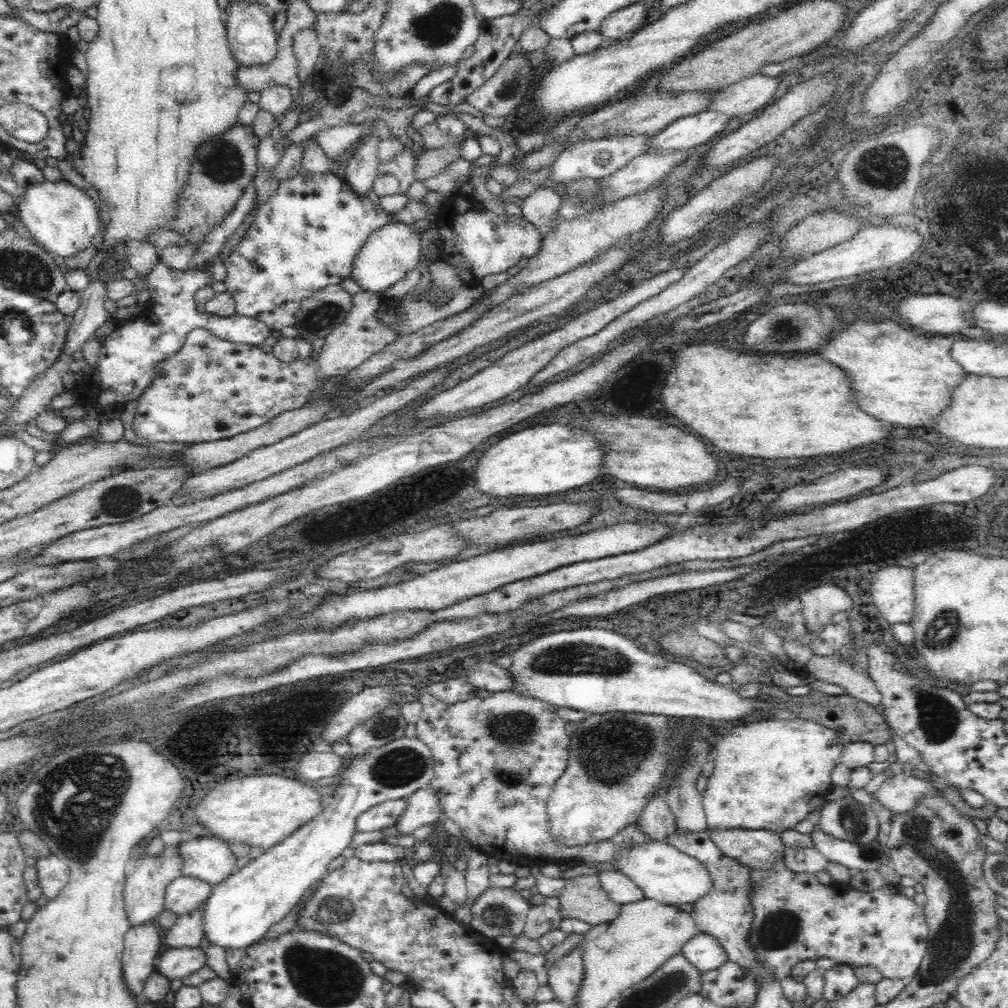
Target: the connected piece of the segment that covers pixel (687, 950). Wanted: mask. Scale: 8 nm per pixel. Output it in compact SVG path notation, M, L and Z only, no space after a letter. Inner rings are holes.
M702 932L687 940L681 952L702 973L722 966L729 959L724 947L714 936Z

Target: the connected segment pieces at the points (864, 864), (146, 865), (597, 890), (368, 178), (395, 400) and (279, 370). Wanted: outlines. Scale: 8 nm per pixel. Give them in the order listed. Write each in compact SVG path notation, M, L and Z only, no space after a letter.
M813 830L811 834L815 848L824 855L824 858L846 868L855 868L858 872L878 870L878 867L889 862L888 846L881 844L877 839L870 840L866 847L862 847L855 842L823 834L820 830Z
M164 845L158 855L147 853L135 862L133 872L125 876L123 900L127 919L131 926L153 922L158 914L165 910L165 890L167 884L182 875L183 856L179 854L179 845Z
M580 875L566 881L559 897L565 916L584 920L591 926L614 920L621 905L614 903L602 889L599 876Z
M373 132L362 134L354 142L354 152L346 160L346 168L342 177L360 196L366 196L366 192L372 188L376 176L378 176L378 145L381 138L373 135Z
M462 359L449 363L446 366L440 366L436 369L426 372L422 376L407 381L400 390L394 390L390 395L379 397L375 402L357 409L352 414L340 415L334 418L324 419L322 422L318 422L293 436L288 436L270 446L263 446L252 450L248 454L234 460L234 462L228 462L224 466L216 466L216 468L210 468L201 473L192 475L189 479L184 481L184 484L172 496L170 496L170 505L185 505L193 503L198 499L205 499L228 492L232 489L237 489L256 481L264 481L273 474L282 472L283 470L292 468L293 466L302 464L319 453L329 452L332 448L346 445L348 442L353 442L358 439L362 432L366 431L370 426L374 425L378 420L384 418L384 416L390 414L390 412L396 412L399 408L404 407L404 404L408 404L410 400L418 398L422 392L432 392L430 388L433 388L442 382L451 368L455 368L460 363L468 361Z
M362 290L358 294L352 296L352 309L348 316L336 328L330 331L330 334L325 337L325 344L322 348L322 352L318 354L318 358L314 360L312 357L305 358L304 360L297 360L291 363L280 362L273 354L265 354L260 346L251 346L250 344L234 344L230 343L228 340L220 340L216 336L212 336L210 331L202 328L195 328L186 338L186 342L180 352L164 359L157 366L162 366L158 370L158 374L151 380L152 385L147 386L141 393L140 402L138 402L138 412L136 412L136 418L134 418L133 429L136 434L142 439L146 439L150 443L155 442L208 442L213 440L222 440L231 436L236 436L240 433L248 432L250 429L257 428L275 416L278 416L281 412L287 410L294 410L297 408L302 408L306 402L308 402L308 396L312 392L316 391L316 388L322 386L322 380L330 378L330 376L345 376L350 370L356 368L359 364L362 364L367 358L370 358L374 353L382 351L388 344L392 344L394 340L398 340L399 335L396 329L386 326L377 318L378 308L381 304L381 296L378 293L369 292Z

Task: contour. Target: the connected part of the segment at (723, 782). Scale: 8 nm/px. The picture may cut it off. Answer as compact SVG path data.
M781 715L780 717L774 717L772 719L761 718L749 721L746 720L737 725L733 725L732 729L729 731L724 730L724 732L726 732L726 734L724 734L720 740L716 740L714 755L712 758L712 762L714 762L714 771L708 778L706 790L700 793L708 830L712 832L712 830L734 830L734 828L745 830L766 829L780 834L788 830L793 830L797 823L804 820L813 811L816 812L825 802L825 796L832 787L831 772L837 764L841 763L842 749L844 749L845 746L836 731L812 720L800 719L789 715Z

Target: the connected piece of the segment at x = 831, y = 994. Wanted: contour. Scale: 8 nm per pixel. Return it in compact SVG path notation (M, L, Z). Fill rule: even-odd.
M836 963L825 970L823 975L825 980L823 998L829 1003L849 995L860 983L855 970L848 964Z

